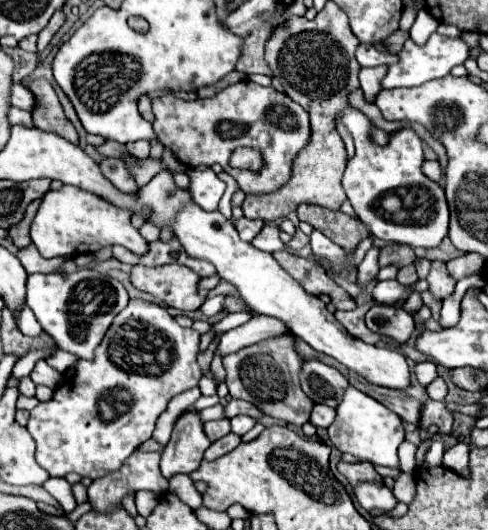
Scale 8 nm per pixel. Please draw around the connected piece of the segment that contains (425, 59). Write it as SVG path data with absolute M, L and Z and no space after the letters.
M433 32L423 46L417 46L411 38L403 44L399 54L399 62L387 66L387 74L381 78L381 88L397 88L397 86L421 86L427 80L443 78L451 72L453 66L463 64L469 58L469 46L463 38L447 38Z

